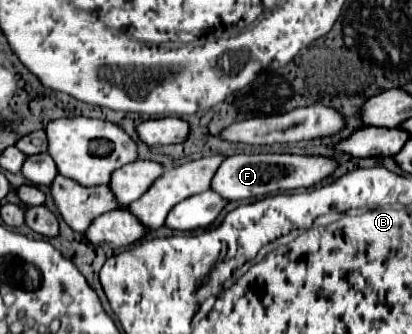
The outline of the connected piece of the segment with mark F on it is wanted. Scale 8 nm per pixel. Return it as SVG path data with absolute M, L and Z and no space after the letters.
M235 154L229 156L213 176L213 190L225 200L247 200L285 190L311 188L329 178L339 162L327 156L297 156L297 154Z

